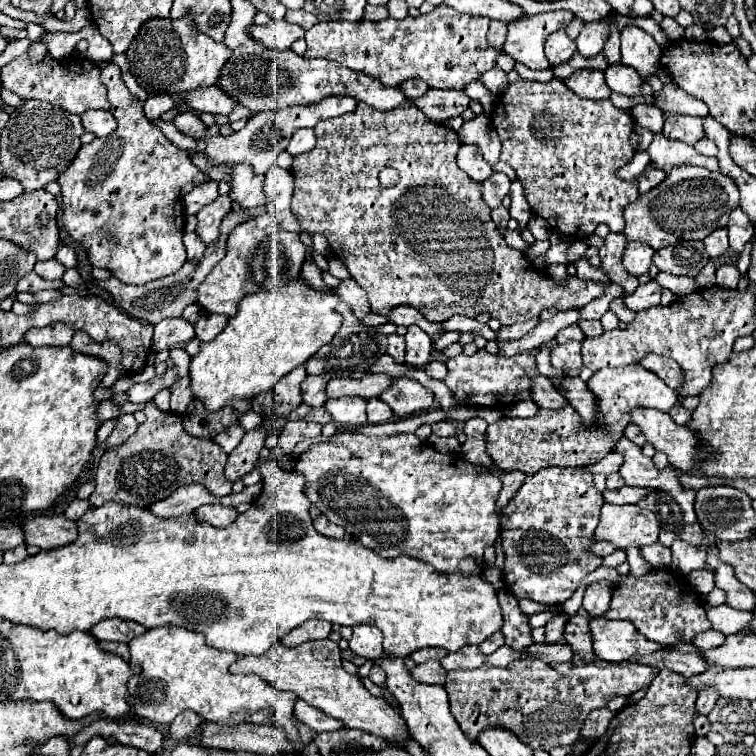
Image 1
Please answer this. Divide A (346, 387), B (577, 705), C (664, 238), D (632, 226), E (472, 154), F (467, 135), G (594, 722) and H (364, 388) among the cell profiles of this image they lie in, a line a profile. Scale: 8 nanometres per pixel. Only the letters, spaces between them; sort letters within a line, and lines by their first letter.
A H
B
C D
E
F
G

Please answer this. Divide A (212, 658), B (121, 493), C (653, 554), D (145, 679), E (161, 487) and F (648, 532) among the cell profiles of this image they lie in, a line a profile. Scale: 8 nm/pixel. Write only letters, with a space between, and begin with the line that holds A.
A D
B E
C
F

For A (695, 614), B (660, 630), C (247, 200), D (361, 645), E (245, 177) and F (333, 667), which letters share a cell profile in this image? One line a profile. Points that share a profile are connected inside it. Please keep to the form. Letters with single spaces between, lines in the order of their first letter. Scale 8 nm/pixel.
A B
C E
D
F

